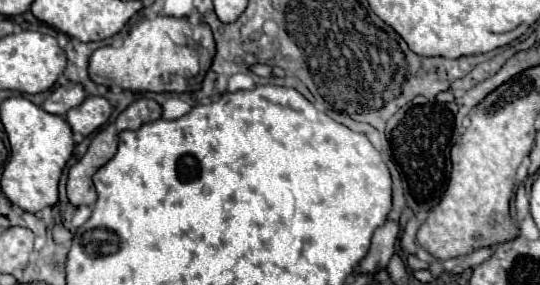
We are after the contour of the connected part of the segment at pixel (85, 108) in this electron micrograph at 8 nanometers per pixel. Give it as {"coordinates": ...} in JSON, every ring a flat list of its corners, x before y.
{"coordinates":[[90,95,84,99,82,105,68,111,66,121,70,123,74,133,80,133,86,137,94,133,98,127,102,127,110,119,110,113,112,113,112,107,108,99]]}

